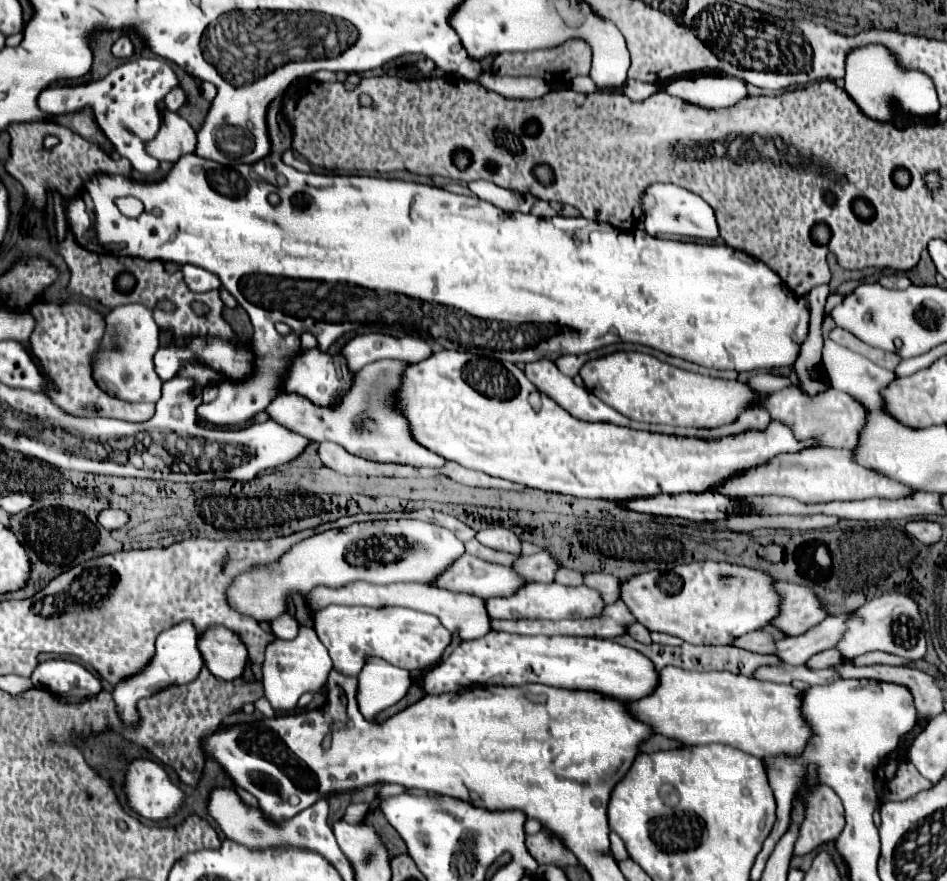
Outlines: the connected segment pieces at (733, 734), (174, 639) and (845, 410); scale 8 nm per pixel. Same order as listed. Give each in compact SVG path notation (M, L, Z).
M666 666L660 670L662 682L658 684L658 692L650 694L650 698L642 698L638 702L628 702L632 714L652 726L656 734L676 738L684 744L726 744L746 754L752 754L760 760L774 756L800 758L814 736L806 720L802 718L802 692L792 684L776 684L764 682L754 676L730 674L730 672L698 672L690 674L688 670L678 670L674 666Z
M178 622L170 630L164 630L156 640L156 652L148 660L148 664L142 670L138 670L138 674L124 676L122 682L116 682L112 686L112 698L120 710L120 718L124 726L134 726L138 722L136 702L140 698L148 698L168 686L188 684L200 674L200 668L202 668L202 658L198 650L198 636L192 622Z
M788 386L770 398L764 400L770 416L794 430L798 438L818 438L822 446L828 448L856 448L860 430L866 424L868 418L868 408L862 406L854 396L830 388L826 394L818 396L808 396L800 392L798 386Z

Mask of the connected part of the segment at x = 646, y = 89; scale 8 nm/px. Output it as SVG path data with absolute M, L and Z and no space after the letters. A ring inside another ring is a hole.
M628 80L624 86L622 86L622 92L634 100L634 102L642 102L646 100L650 94L656 92L656 86L654 84L646 84L646 82L638 82L638 80Z

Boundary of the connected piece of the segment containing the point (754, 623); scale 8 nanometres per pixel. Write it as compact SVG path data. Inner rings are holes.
M692 562L676 566L674 570L664 574L658 570L638 574L622 584L620 598L626 602L636 620L644 624L650 632L666 632L690 644L716 644L716 646L730 644L734 638L740 638L748 632L762 630L780 614L782 604L782 596L776 590L776 580L768 572L728 562Z

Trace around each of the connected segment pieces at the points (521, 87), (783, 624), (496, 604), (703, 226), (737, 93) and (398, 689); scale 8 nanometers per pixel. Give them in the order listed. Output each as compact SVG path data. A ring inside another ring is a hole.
M484 72L478 78L478 82L504 98L516 98L516 100L534 100L550 92L548 84L542 78L530 78L530 76L496 76L492 72Z
M778 582L778 590L786 594L786 602L782 604L782 614L772 624L788 636L804 634L830 616L826 604L816 596L812 588L790 582Z
M558 582L552 584L530 584L526 590L518 590L518 594L510 598L488 598L486 608L490 618L494 620L564 620L564 618L598 618L602 616L606 602L602 594L588 586L562 586Z
M656 182L648 186L642 194L642 214L644 214L646 232L650 232L650 236L678 234L678 236L692 236L704 240L718 238L718 226L712 208L698 194L674 184Z
M699 74L694 77L678 77L670 82L665 91L692 102L702 108L730 108L748 96L746 82L732 76Z
M368 656L358 674L356 699L362 716L372 722L382 710L402 700L410 688L412 676L408 670L392 666L378 656Z

